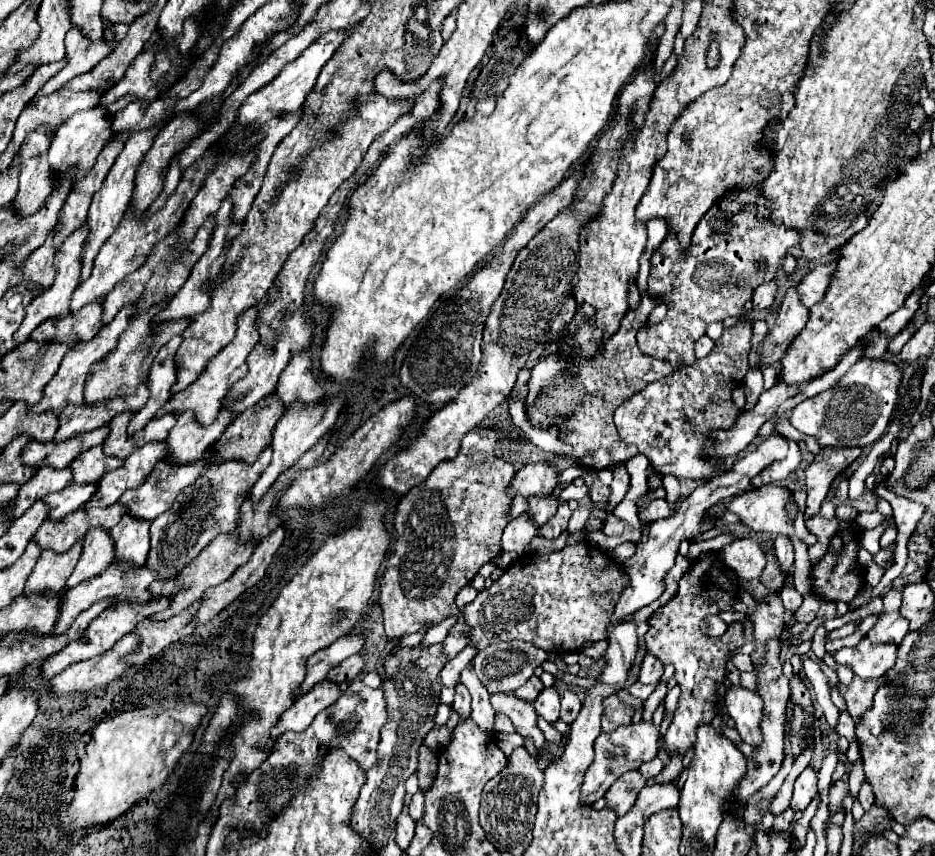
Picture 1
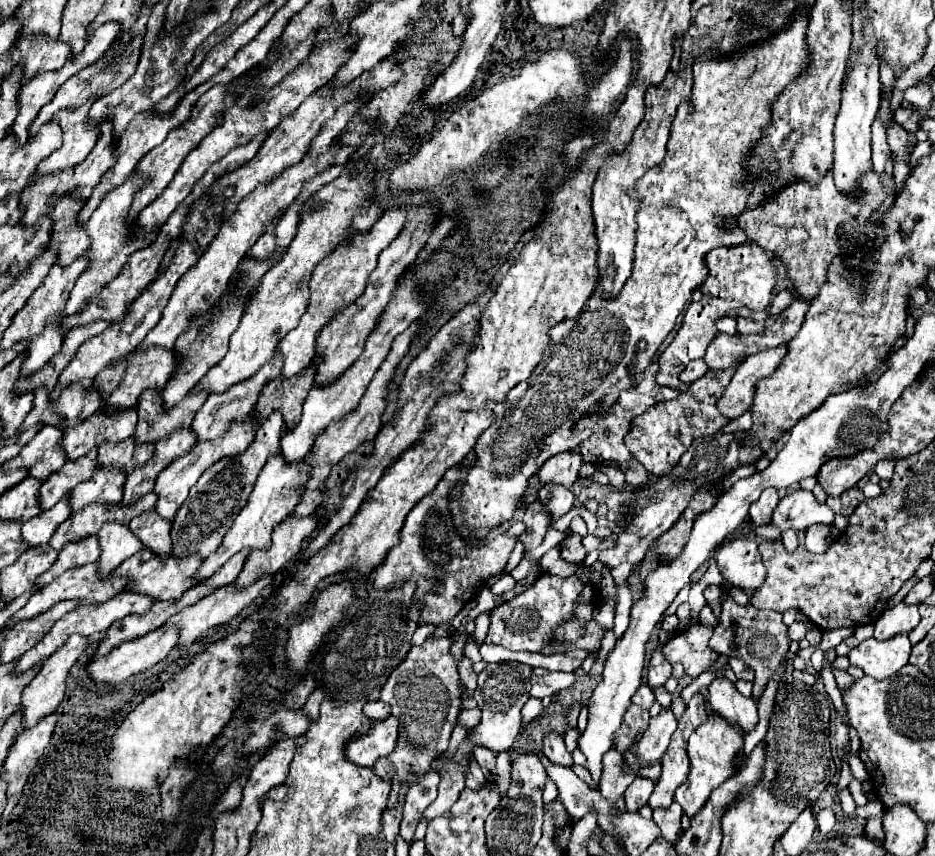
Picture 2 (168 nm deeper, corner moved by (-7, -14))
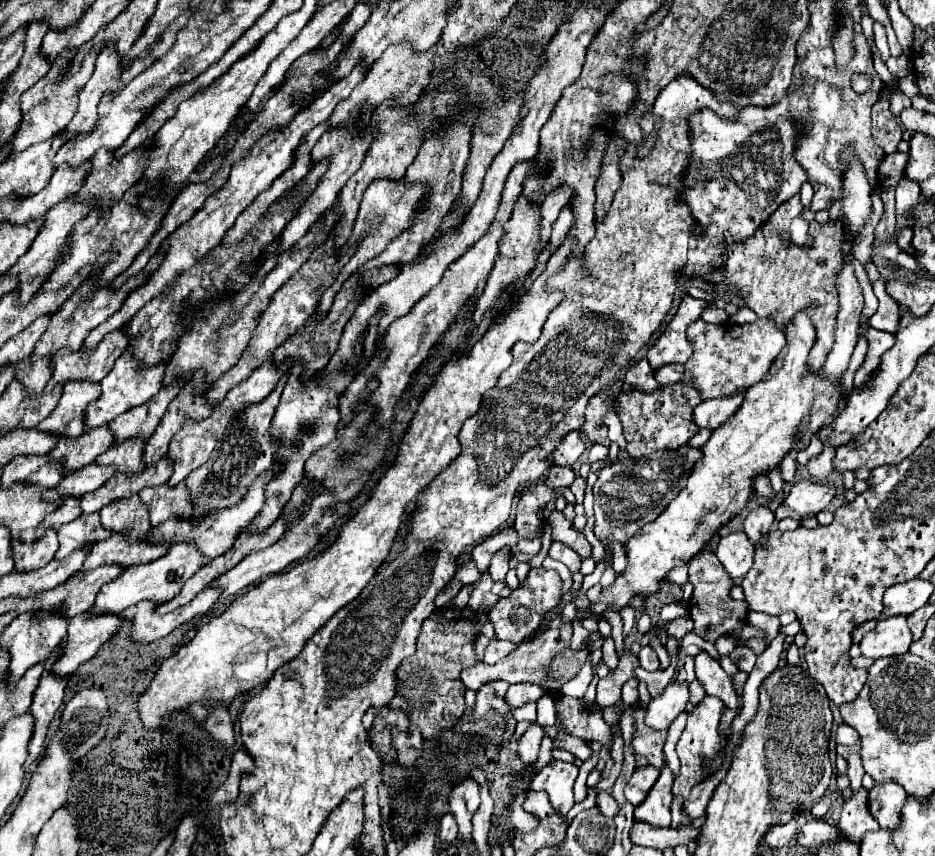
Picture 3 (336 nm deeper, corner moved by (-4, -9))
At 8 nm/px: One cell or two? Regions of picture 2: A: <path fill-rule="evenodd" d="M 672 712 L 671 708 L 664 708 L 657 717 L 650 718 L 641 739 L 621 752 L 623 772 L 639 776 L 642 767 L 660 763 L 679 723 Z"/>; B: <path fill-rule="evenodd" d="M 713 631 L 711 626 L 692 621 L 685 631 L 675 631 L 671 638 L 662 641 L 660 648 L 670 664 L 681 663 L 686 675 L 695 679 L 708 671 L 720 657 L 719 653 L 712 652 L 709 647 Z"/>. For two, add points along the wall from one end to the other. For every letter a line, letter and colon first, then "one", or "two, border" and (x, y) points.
A: one
B: one

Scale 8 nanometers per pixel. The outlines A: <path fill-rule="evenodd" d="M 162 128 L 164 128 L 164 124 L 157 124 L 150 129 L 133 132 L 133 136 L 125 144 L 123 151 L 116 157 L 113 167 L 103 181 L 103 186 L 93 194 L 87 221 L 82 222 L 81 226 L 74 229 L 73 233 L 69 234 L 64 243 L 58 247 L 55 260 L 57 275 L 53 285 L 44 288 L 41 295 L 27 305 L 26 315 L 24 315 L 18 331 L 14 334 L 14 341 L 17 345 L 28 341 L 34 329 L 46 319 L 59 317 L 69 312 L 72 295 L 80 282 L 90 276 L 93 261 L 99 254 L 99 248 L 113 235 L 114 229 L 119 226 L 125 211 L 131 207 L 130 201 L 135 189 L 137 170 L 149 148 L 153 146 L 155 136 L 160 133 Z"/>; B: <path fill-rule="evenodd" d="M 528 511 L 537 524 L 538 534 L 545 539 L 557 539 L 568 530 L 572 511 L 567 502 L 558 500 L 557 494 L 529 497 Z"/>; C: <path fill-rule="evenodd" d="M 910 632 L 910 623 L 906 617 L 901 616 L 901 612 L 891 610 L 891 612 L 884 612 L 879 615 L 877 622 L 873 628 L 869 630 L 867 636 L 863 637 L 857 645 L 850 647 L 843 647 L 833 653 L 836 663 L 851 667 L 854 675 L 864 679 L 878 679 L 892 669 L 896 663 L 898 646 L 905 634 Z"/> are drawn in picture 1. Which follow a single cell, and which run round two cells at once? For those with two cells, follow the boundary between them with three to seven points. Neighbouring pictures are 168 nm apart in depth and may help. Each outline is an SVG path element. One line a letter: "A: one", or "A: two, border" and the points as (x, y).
A: two, border (88, 221), (89, 232), (83, 247), (79, 275), (80, 281)
B: two, border (560, 502), (556, 511), (538, 528)
C: two, border (866, 637), (875, 643), (891, 641), (897, 646)

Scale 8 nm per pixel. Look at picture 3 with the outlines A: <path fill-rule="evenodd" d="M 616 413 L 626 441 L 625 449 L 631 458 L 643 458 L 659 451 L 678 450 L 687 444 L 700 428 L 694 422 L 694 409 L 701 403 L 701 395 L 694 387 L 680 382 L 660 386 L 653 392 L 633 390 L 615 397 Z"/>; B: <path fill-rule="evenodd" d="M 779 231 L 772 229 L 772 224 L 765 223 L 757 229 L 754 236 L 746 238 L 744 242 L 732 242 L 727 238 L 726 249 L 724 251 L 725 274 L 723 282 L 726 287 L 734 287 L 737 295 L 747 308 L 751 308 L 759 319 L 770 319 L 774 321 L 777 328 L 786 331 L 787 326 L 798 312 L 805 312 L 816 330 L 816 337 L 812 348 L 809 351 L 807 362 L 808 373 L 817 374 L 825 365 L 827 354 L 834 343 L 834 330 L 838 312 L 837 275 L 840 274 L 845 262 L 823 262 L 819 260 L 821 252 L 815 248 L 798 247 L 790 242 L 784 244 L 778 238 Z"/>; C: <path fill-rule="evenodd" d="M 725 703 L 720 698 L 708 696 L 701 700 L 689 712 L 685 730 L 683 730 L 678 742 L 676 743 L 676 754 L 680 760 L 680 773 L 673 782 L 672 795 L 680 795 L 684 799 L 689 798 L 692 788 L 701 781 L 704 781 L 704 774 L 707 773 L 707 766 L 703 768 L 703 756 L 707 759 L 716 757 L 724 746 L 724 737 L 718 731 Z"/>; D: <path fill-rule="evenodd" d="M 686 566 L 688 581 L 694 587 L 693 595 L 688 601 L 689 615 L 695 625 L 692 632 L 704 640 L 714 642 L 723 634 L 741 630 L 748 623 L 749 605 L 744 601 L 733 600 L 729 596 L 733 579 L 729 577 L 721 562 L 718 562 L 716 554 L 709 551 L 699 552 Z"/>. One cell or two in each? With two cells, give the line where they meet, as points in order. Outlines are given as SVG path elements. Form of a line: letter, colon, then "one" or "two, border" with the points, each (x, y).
A: one
B: one
C: one
D: one

